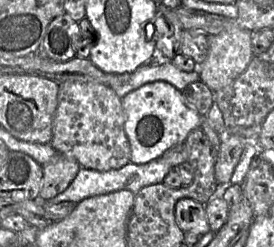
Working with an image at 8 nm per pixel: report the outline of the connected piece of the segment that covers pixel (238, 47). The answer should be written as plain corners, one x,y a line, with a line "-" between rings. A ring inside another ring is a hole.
234,29
209,36
209,52
198,72
214,93
233,82
253,60
251,35
250,30

